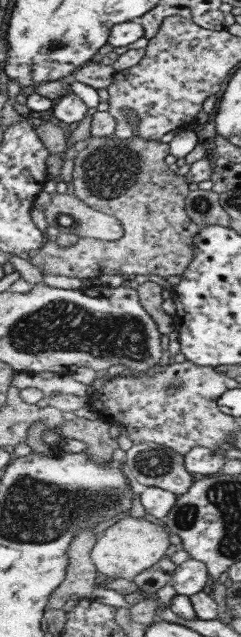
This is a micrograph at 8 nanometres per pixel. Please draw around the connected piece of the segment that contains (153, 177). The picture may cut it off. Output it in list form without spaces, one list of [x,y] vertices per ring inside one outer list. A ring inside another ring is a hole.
[[[114,134],[109,135],[109,137],[87,137],[86,146],[77,152],[74,156],[73,168],[71,171],[71,181],[69,186],[69,192],[76,198],[82,200],[88,207],[100,211],[102,213],[114,216],[118,223],[122,226],[122,235],[116,239],[116,241],[102,241],[100,239],[94,239],[93,237],[79,237],[76,242],[68,246],[68,248],[60,248],[56,242],[52,240],[45,240],[40,248],[38,248],[32,254],[29,254],[28,260],[32,265],[36,265],[40,269],[42,275],[62,275],[64,277],[76,277],[76,279],[82,279],[83,281],[88,281],[93,277],[105,277],[106,275],[119,274],[120,276],[128,279],[135,275],[158,275],[162,278],[170,277],[170,275],[181,276],[190,259],[194,257],[195,251],[195,239],[198,235],[199,227],[196,223],[192,223],[185,211],[185,197],[189,192],[186,179],[181,175],[176,175],[174,171],[170,170],[166,163],[164,162],[164,157],[168,155],[169,149],[168,145],[158,140],[148,140],[140,139],[138,135],[132,135],[130,139],[118,139]]]

